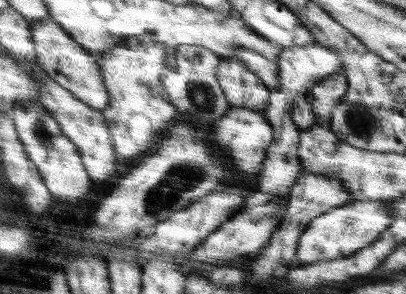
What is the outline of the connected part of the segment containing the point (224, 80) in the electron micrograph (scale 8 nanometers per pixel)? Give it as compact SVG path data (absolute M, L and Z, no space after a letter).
M222 59L217 80L231 107L263 112L268 107L269 88L243 62Z

